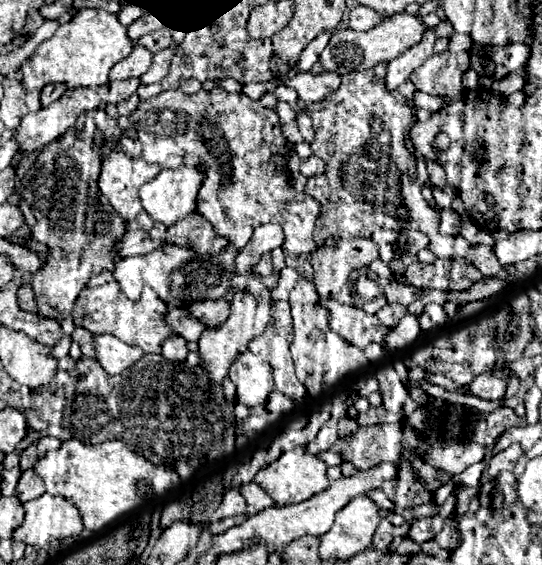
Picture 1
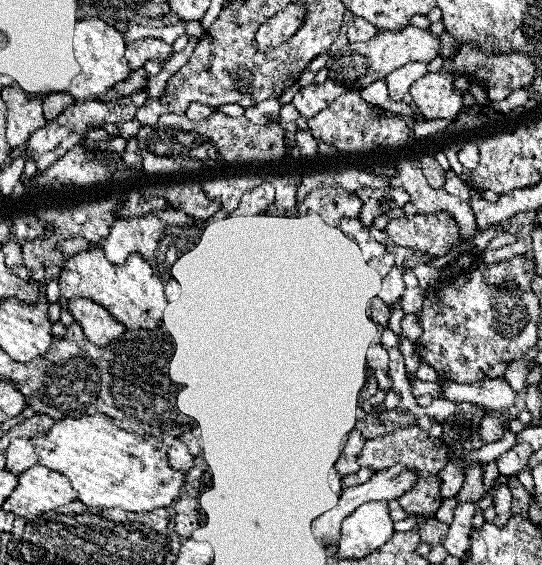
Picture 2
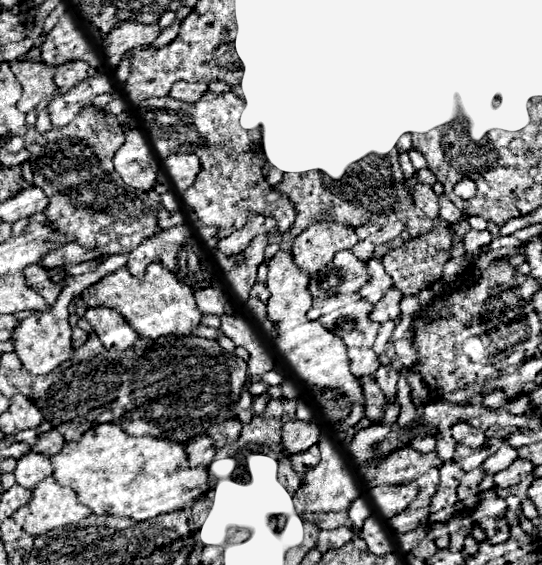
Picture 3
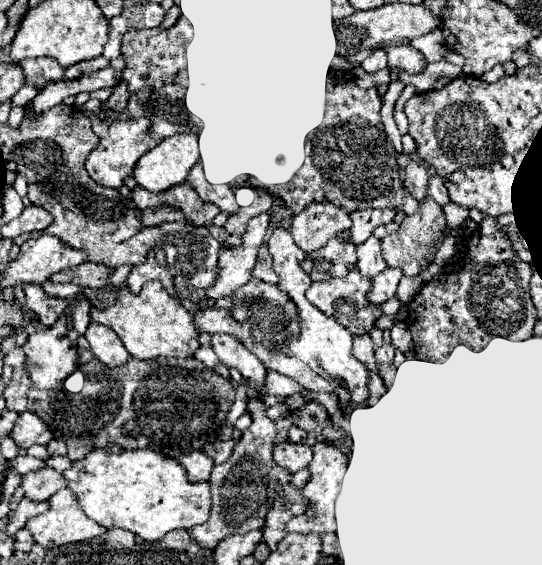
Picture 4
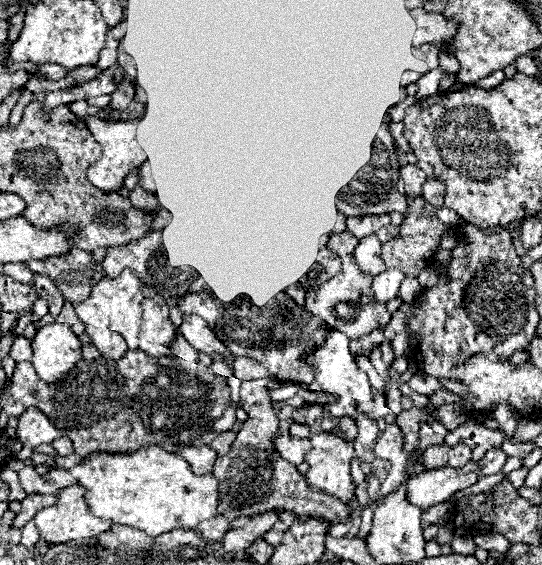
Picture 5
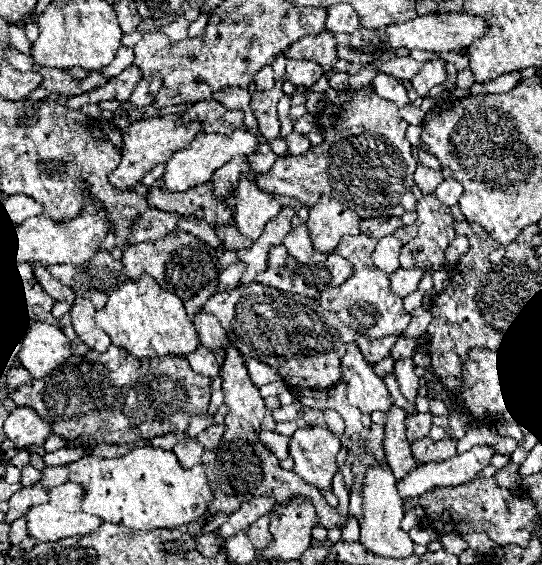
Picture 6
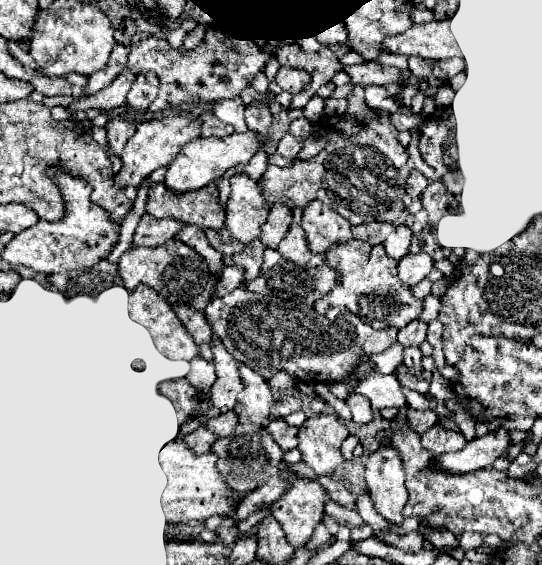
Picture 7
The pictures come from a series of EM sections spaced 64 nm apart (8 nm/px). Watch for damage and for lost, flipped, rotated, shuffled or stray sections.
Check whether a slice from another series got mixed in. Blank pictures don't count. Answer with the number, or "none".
none

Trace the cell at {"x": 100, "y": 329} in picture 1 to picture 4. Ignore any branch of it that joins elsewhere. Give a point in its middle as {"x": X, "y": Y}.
{"x": 153, "y": 325}

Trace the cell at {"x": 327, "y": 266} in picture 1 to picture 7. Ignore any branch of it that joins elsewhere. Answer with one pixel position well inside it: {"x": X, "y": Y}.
{"x": 323, "y": 225}

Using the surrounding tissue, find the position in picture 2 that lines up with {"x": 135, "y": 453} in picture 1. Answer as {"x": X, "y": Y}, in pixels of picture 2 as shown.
{"x": 122, "y": 424}

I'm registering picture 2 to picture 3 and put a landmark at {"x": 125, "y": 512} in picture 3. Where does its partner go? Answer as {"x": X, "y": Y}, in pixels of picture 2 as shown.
{"x": 115, "y": 506}

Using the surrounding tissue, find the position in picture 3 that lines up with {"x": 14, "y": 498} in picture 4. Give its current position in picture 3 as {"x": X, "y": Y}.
{"x": 4, "y": 487}

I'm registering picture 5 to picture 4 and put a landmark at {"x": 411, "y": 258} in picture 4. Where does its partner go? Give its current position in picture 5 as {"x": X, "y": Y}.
{"x": 410, "y": 263}

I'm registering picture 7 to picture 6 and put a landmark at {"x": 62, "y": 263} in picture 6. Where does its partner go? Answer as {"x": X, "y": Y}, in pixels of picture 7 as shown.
{"x": 55, "y": 271}

